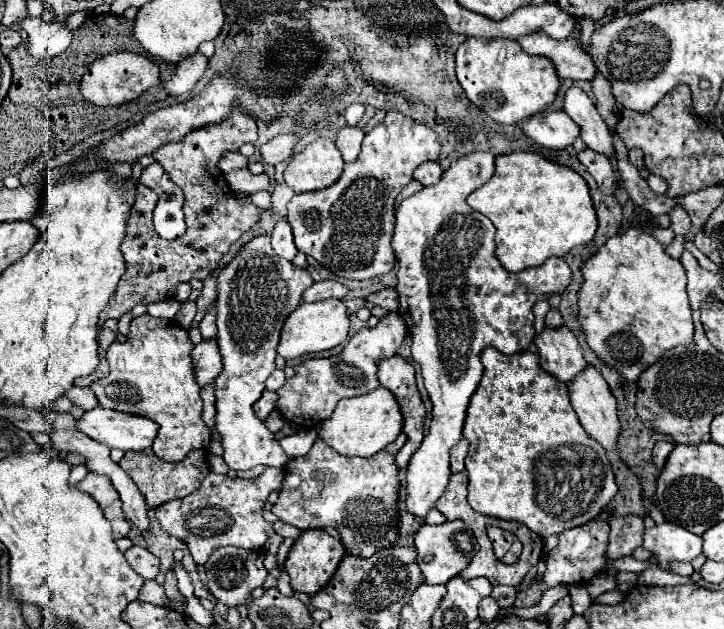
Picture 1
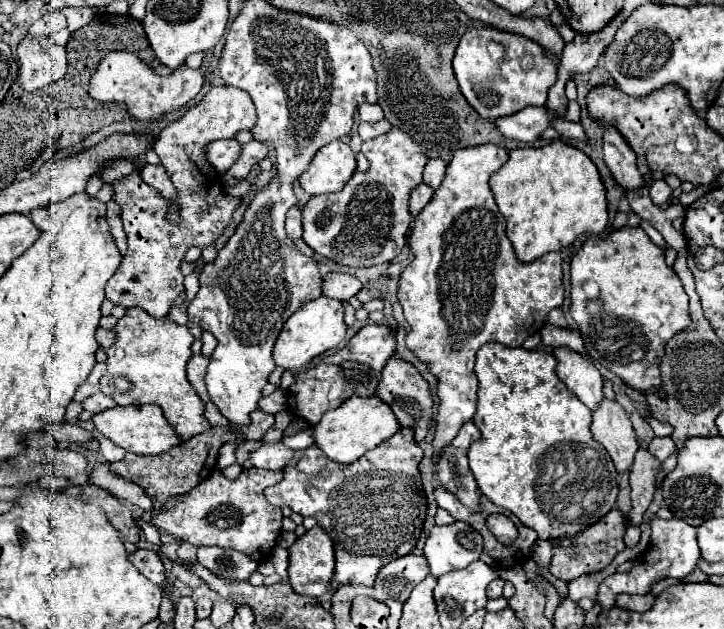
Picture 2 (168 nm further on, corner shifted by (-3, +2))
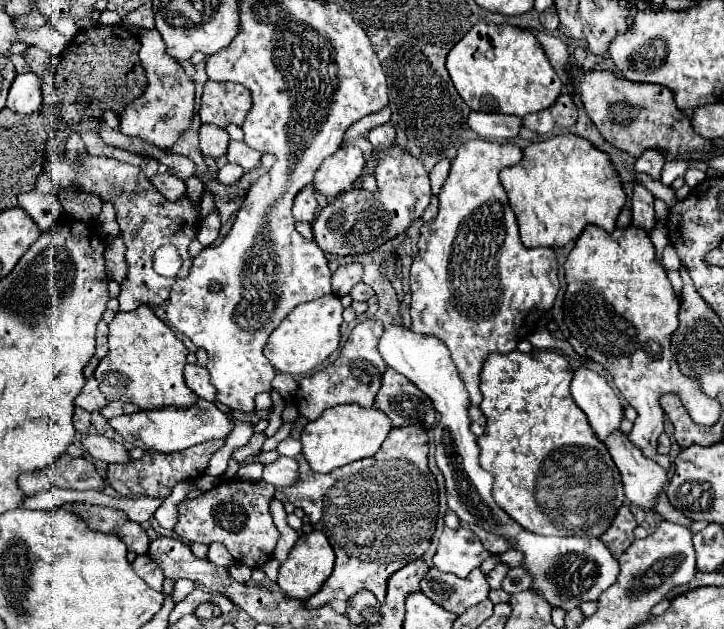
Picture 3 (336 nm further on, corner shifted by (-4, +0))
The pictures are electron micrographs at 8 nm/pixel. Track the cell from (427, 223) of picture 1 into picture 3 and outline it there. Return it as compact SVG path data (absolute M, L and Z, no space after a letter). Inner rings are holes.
M475 138L471 142L465 142L463 146L459 146L457 150L457 158L451 162L451 170L449 170L449 178L443 184L441 192L439 192L439 212L437 216L421 226L421 236L419 236L419 254L411 264L411 278L409 278L409 288L411 288L411 330L417 334L431 334L435 338L439 338L451 352L451 358L459 370L459 376L463 378L465 390L469 392L469 404L471 406L479 406L481 404L481 392L479 392L479 374L483 368L483 360L487 354L491 352L513 352L517 348L517 342L521 340L521 336L527 332L537 330L539 320L545 312L549 312L555 304L557 292L559 292L559 280L557 280L557 258L555 252L551 248L525 248L519 240L519 230L517 230L517 222L515 222L515 214L509 208L507 202L507 194L499 182L499 170L513 166L521 160L521 148L515 144L503 144L503 142L491 142L491 140L483 140L483 138Z

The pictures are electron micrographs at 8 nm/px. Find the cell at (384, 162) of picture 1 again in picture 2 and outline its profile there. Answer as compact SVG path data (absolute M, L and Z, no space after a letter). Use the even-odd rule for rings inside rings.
M400 128L364 142L362 154L370 162L368 172L356 170L340 192L314 196L302 208L304 242L316 254L344 266L376 266L392 262L400 254L412 224L410 192L422 184L422 170L426 166L426 156L418 144Z

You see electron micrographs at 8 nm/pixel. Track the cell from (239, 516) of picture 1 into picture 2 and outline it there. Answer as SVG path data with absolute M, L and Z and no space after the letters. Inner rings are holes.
M250 468L244 470L236 480L228 480L220 470L214 470L198 488L194 488L180 504L172 510L164 510L162 504L154 504L152 524L172 534L176 540L190 542L194 546L220 546L234 548L246 556L254 556L254 562L262 562L270 550L276 546L278 534L282 532L282 512L280 508L268 504L264 498L264 488L278 484L282 472L268 472Z

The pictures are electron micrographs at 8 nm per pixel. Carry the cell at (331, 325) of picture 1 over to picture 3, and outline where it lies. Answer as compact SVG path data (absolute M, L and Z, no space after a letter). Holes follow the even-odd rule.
M327 294L323 298L311 300L307 304L297 306L271 334L265 356L267 360L281 372L287 374L307 374L315 366L319 366L323 360L327 360L337 348L341 340L341 324L343 324L343 304L341 298L335 294Z

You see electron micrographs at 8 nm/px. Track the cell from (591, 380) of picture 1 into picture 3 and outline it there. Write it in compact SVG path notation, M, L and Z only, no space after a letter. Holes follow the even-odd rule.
M621 430L607 436L605 446L621 472L625 496L645 512L653 510L657 494L665 488L667 470L643 456L643 452L635 448L633 442L629 442L629 436Z

